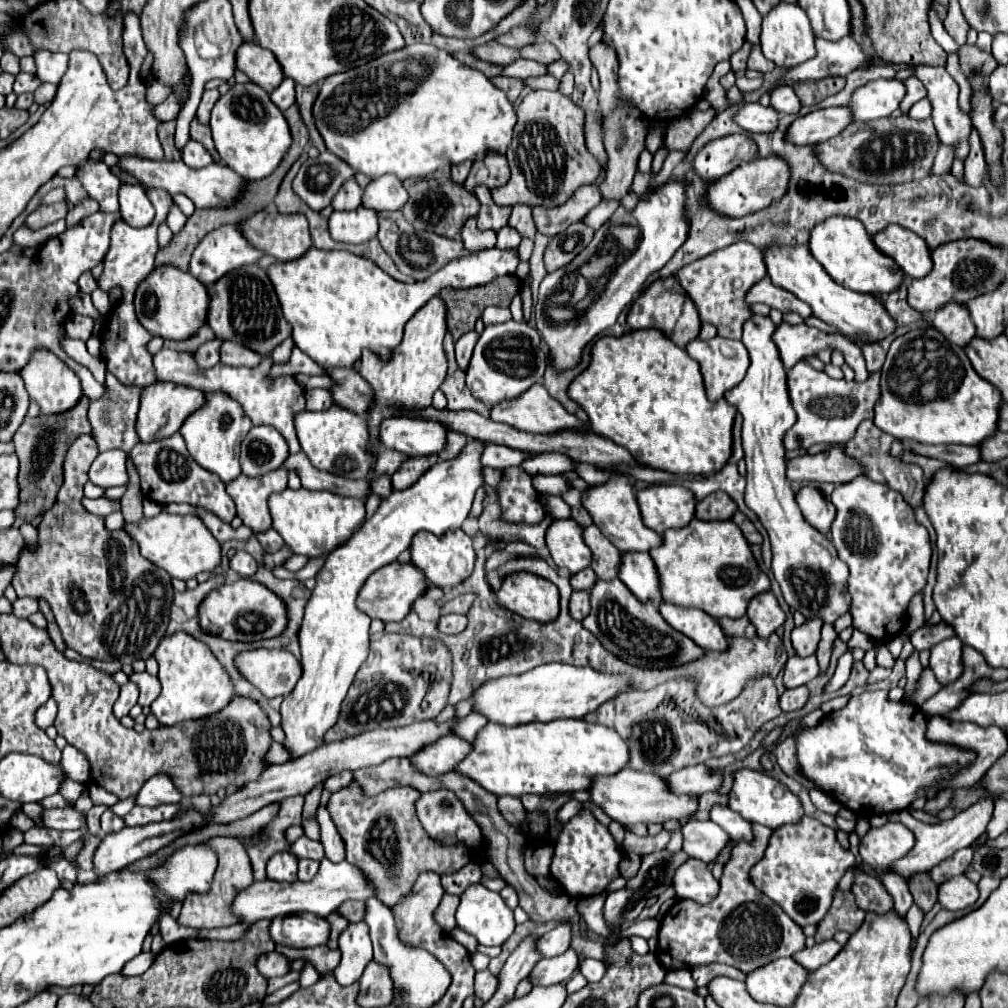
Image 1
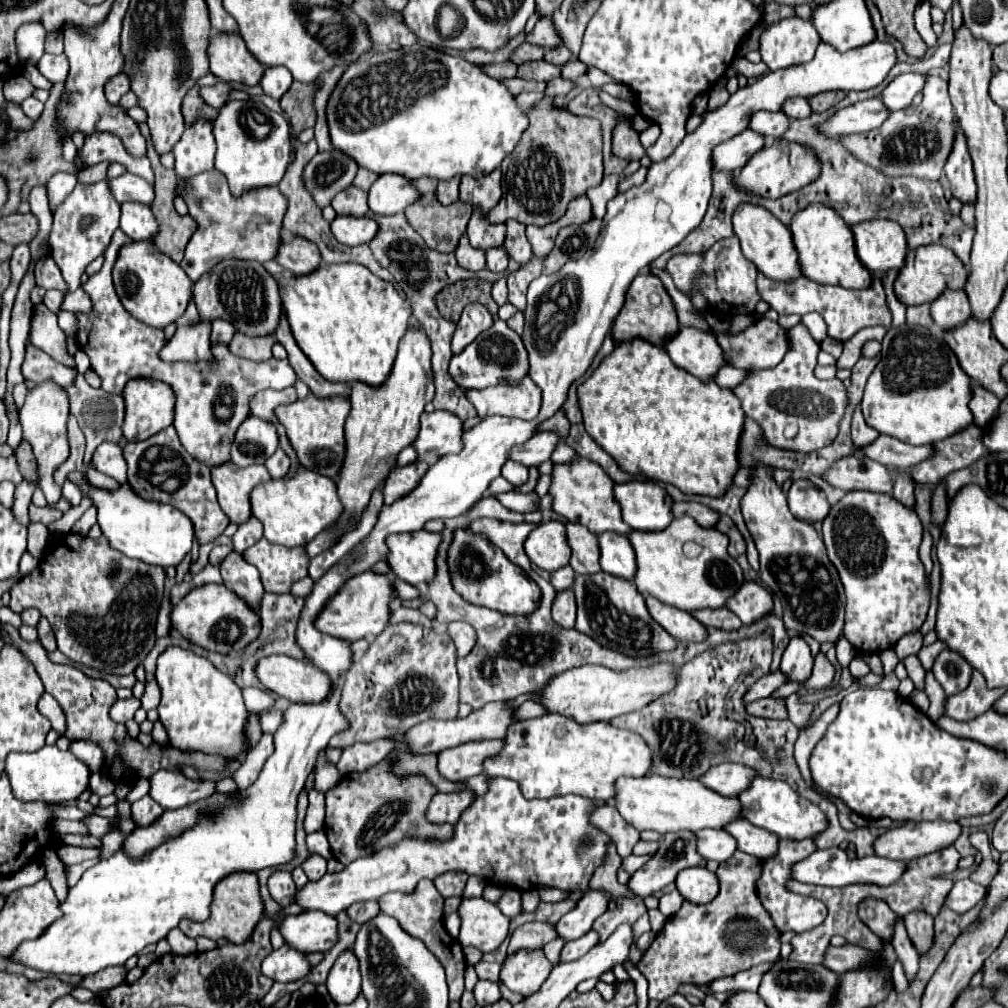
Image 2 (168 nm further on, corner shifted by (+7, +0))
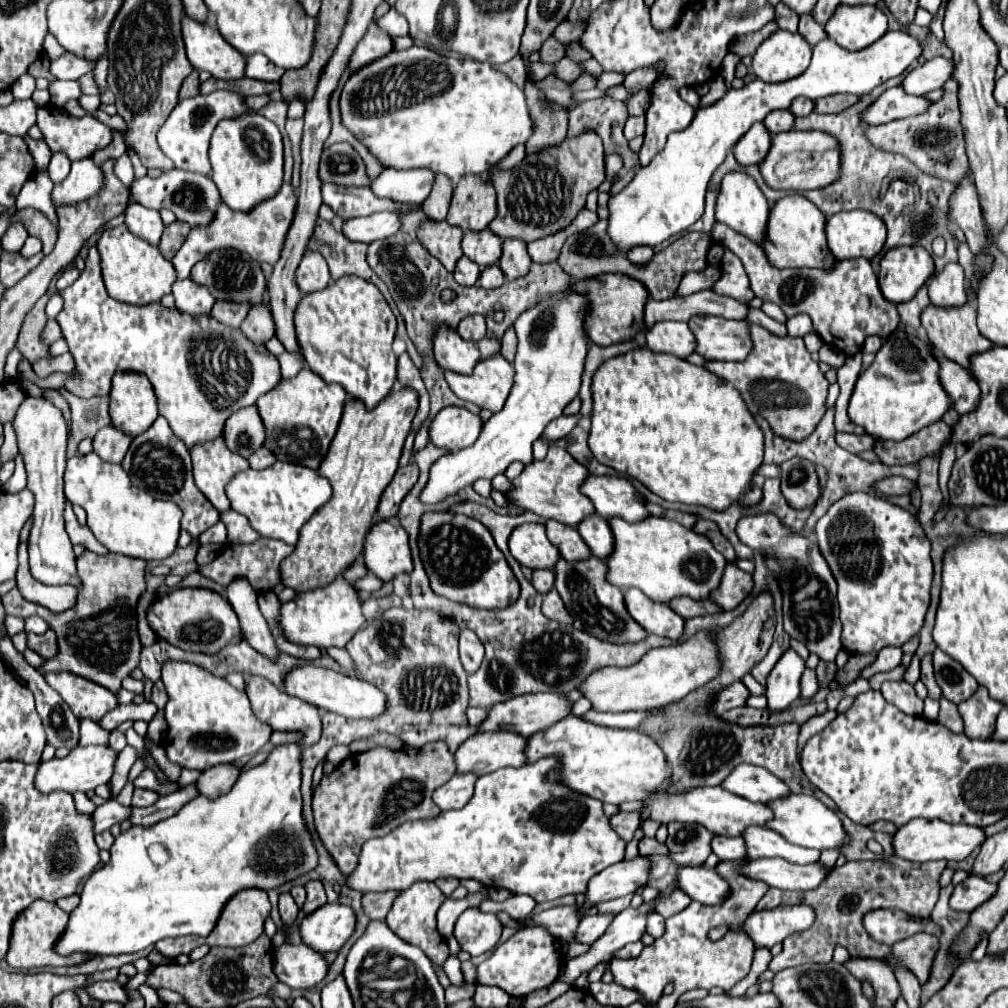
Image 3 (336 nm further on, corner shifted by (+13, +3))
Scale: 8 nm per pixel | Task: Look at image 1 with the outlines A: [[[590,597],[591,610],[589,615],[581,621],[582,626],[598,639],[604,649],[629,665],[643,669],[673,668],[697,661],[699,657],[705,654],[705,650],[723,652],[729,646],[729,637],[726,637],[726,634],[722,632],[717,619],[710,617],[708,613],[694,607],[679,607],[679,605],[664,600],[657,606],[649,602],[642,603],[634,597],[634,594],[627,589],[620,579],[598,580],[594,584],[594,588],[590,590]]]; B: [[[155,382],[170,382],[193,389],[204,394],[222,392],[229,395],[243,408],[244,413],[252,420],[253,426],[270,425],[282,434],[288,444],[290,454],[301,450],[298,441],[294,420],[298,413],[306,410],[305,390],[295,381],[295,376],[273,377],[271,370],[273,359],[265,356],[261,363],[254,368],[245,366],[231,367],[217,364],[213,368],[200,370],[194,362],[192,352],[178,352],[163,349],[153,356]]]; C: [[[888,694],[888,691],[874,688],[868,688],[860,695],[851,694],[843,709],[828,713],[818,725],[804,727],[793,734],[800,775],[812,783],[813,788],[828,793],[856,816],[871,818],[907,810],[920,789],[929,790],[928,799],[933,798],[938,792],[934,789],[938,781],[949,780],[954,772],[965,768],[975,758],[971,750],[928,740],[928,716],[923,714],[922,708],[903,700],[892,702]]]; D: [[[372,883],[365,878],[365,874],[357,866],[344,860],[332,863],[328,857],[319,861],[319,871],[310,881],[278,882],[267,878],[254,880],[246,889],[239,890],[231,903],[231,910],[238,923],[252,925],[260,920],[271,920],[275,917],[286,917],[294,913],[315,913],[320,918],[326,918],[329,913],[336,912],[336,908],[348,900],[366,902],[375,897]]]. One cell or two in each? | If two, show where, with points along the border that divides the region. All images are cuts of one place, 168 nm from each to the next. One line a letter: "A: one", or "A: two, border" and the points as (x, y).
A: two, border (657, 606), (659, 614), (672, 627), (686, 634), (704, 650)
B: one
C: one
D: one

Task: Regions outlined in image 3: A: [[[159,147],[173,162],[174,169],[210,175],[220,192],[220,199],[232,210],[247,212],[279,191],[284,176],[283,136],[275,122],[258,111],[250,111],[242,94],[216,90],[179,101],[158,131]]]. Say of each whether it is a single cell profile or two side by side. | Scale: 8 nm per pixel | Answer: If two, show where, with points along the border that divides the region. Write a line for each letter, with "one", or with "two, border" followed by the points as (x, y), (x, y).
A: two, border (250, 112), (224, 117), (213, 128), (207, 148), (210, 175)

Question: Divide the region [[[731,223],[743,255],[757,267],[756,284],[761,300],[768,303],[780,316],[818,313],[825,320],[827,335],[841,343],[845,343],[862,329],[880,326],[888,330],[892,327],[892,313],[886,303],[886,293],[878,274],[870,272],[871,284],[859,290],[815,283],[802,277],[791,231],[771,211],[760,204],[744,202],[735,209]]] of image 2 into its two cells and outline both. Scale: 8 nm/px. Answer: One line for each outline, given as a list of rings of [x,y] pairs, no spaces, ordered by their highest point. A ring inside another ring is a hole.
[[[744,202],[735,209],[731,223],[743,255],[756,265],[758,272],[763,272],[764,276],[772,280],[781,281],[795,280],[796,277],[802,276],[791,231],[788,225],[781,223],[771,211],[760,204]]]
[[[757,272],[756,284],[761,300],[770,305],[780,316],[806,315],[818,313],[825,320],[827,335],[841,343],[845,343],[857,332],[873,326],[892,327],[892,313],[886,303],[886,293],[878,274],[870,272],[871,284],[863,289],[845,289],[840,285],[825,285],[810,281],[807,277],[796,277],[795,280],[772,280]]]

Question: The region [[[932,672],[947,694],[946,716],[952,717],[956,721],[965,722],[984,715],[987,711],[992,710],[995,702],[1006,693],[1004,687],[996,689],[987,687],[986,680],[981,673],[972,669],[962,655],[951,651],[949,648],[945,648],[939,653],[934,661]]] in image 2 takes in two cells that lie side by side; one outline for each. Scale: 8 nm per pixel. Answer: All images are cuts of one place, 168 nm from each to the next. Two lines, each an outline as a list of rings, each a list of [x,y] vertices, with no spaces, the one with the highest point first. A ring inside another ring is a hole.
[[[949,648],[939,653],[932,667],[933,676],[941,684],[947,696],[956,695],[967,689],[973,670],[962,655]]]
[[[973,670],[972,679],[967,689],[953,696],[947,696],[945,709],[946,716],[965,722],[974,720],[992,710],[995,702],[1006,693],[1004,687],[990,689],[986,680],[979,673]]]

